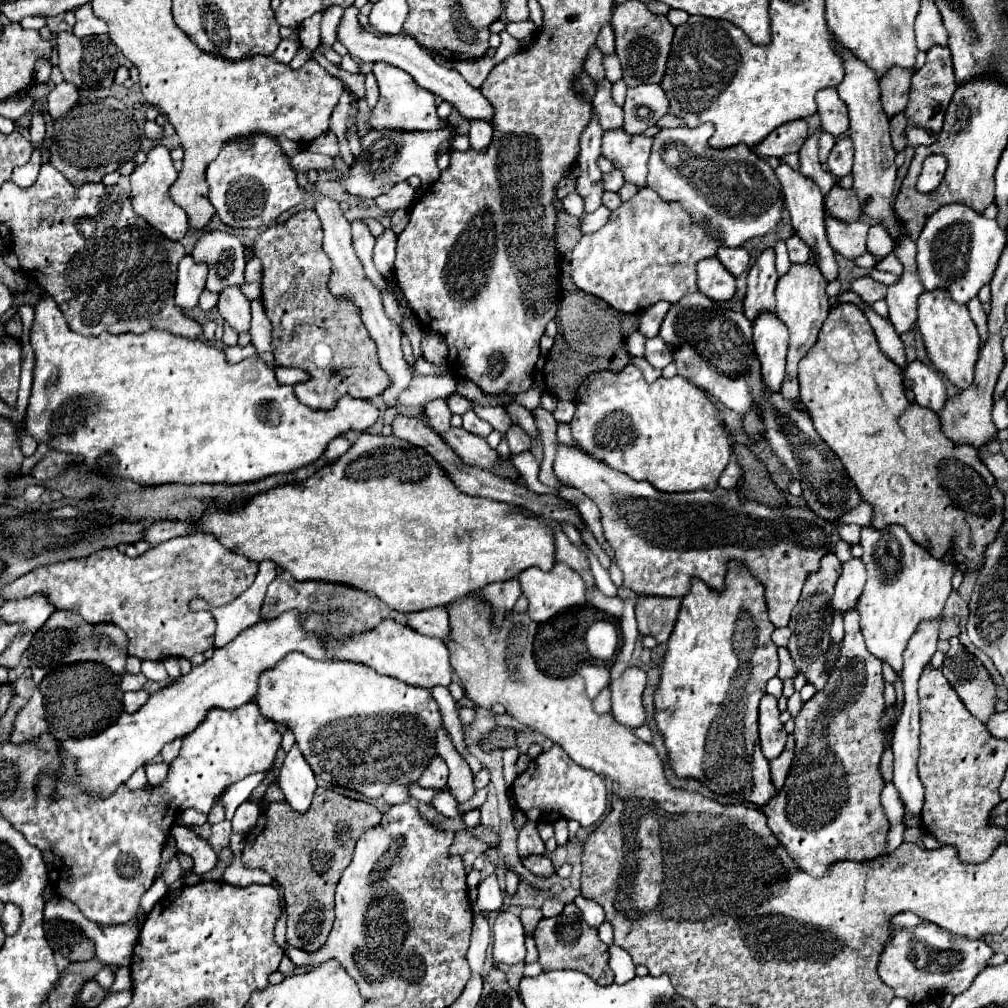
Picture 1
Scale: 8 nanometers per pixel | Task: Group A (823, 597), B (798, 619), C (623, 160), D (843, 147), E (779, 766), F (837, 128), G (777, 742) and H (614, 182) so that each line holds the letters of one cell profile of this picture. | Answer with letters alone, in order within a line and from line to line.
A B
C
D
E
F
G
H

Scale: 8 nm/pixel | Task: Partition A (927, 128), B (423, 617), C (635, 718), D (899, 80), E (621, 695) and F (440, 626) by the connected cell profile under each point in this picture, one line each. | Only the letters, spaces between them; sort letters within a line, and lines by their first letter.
A
B F
C E
D

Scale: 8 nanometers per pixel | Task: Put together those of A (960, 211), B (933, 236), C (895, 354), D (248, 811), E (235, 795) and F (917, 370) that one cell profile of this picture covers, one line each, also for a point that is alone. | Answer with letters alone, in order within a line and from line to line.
A B
C
D
E
F

